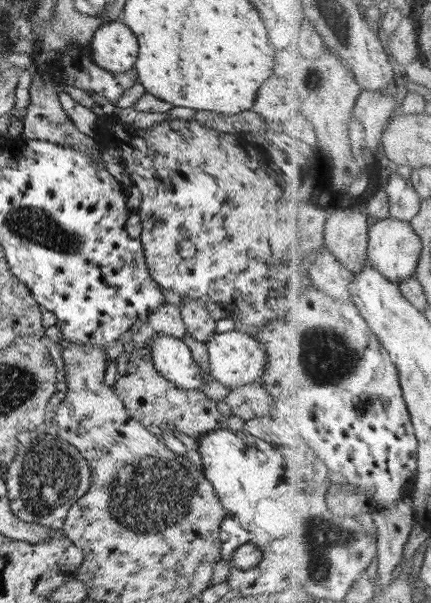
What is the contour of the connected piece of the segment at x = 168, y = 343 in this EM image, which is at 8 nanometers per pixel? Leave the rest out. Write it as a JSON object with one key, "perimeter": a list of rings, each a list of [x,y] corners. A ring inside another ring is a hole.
{"perimeter":[[[158,334],[156,338],[152,337],[146,349],[149,351],[150,357],[152,358],[153,368],[159,372],[159,375],[165,378],[165,380],[173,382],[174,385],[185,390],[197,390],[205,384],[199,372],[199,367],[192,359],[190,350],[181,339]]]}

